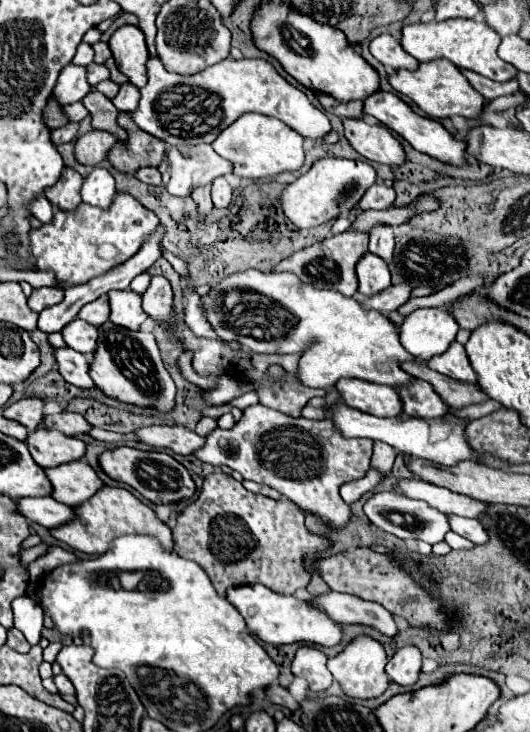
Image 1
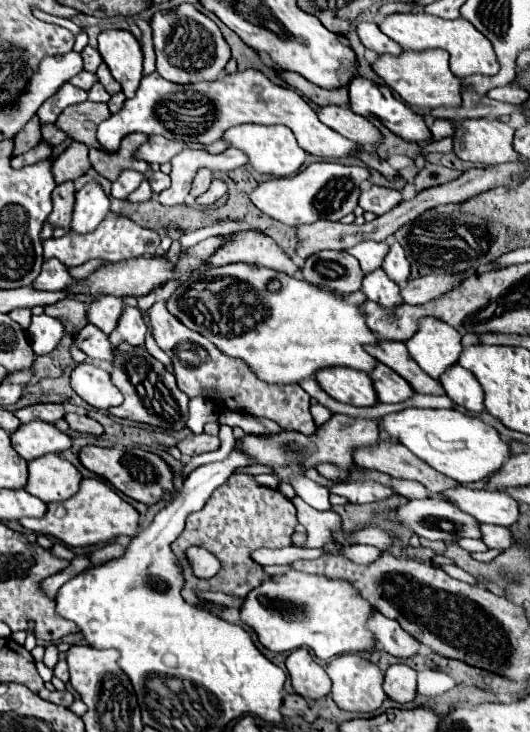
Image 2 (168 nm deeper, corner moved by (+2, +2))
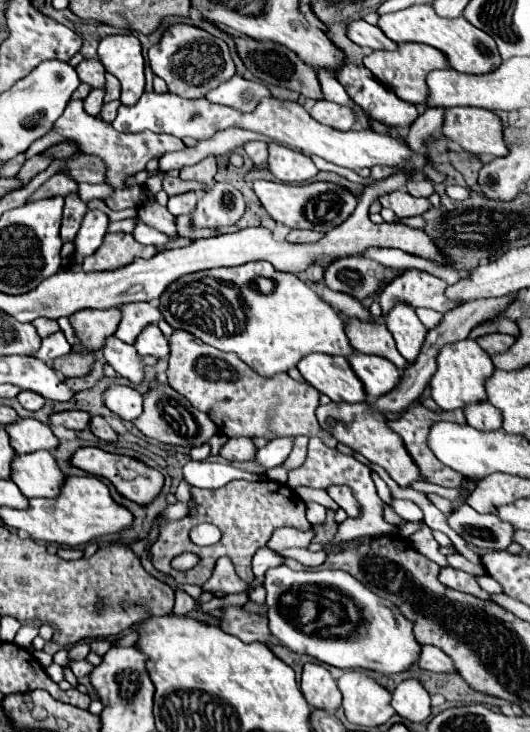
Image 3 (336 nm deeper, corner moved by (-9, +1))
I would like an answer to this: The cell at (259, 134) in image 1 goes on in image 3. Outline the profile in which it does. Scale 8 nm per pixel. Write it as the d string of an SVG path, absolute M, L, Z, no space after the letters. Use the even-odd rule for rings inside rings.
M267 143L269 145L269 171L283 183L305 183L317 175L317 167L311 157L289 149L281 143Z

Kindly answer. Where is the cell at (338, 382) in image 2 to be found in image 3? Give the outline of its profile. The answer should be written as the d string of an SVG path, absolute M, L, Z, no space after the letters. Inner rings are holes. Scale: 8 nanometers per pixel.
M307 355L299 367L307 383L315 385L319 393L325 393L335 403L365 403L367 391L347 359L331 355Z

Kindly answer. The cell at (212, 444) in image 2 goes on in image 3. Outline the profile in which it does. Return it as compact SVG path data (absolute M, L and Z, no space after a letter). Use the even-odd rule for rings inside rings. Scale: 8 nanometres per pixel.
M233 437L219 449L219 455L227 461L251 461L255 449L257 447L251 443L249 437Z

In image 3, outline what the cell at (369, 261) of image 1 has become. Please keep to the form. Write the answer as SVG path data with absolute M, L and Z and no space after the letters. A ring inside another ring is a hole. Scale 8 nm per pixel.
M397 301L385 315L381 315L381 319L393 333L401 355L413 363L419 353L419 343L423 343L423 335L427 333L427 327L419 321L415 307L405 301Z

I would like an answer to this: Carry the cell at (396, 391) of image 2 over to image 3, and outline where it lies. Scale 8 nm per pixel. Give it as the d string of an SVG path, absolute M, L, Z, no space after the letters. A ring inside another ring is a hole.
M353 355L349 359L355 375L359 375L359 379L363 381L363 385L367 387L367 395L369 399L377 399L381 395L391 393L399 381L401 381L401 373L399 369L377 355Z

